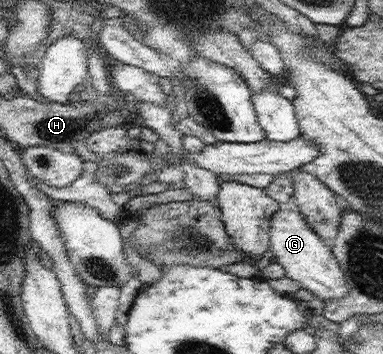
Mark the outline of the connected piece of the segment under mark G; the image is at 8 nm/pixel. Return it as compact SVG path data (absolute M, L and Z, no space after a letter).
M279 210L277 214L273 214L269 227L270 251L273 259L283 266L285 277L299 283L302 289L309 290L323 302L338 301L349 294L349 287L345 283L345 277L331 246L319 238L313 228L305 222L301 212Z

